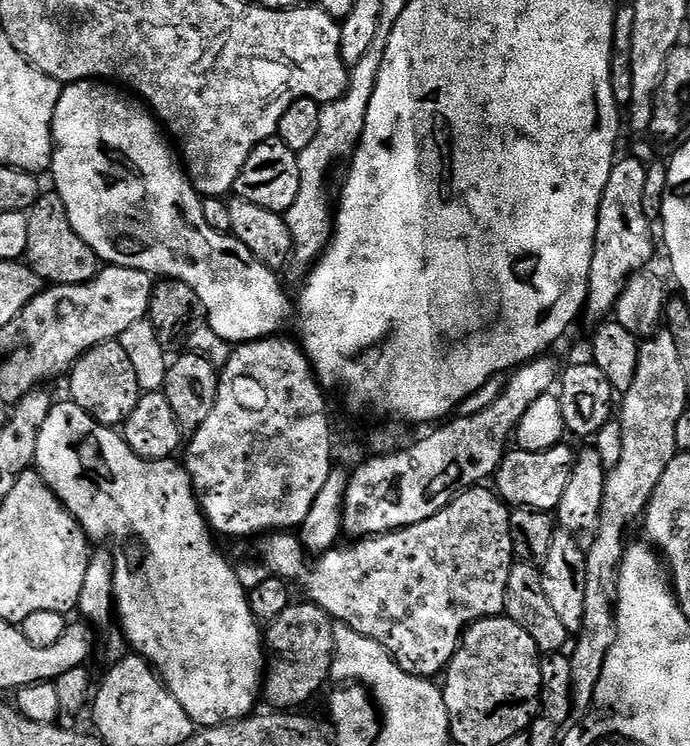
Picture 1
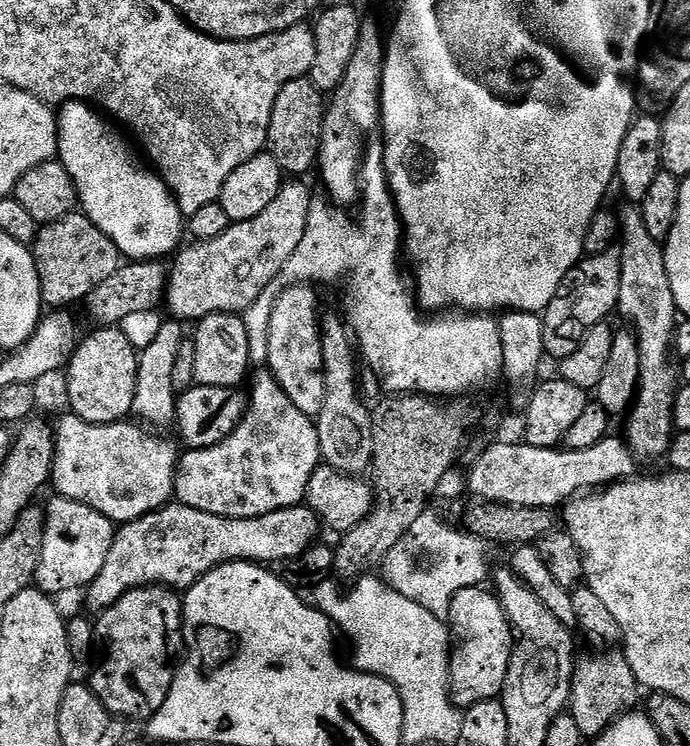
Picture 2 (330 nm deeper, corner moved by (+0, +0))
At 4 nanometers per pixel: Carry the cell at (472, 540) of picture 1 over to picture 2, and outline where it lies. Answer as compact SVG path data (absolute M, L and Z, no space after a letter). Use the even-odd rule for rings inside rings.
M169 502L164 507L159 508L157 512L151 512L146 514L142 518L138 518L134 522L129 524L121 524L115 529L112 545L110 546L110 554L106 554L106 562L102 566L102 570L98 570L98 578L94 578L91 584L86 589L86 595L88 595L88 608L93 614L99 614L105 612L108 607L114 602L118 602L118 598L122 598L131 588L151 588L153 586L163 586L173 590L187 590L193 588L199 580L206 574L210 574L219 564L231 564L233 560L246 560L250 564L263 564L265 566L276 566L281 562L287 562L298 558L313 544L317 543L318 537L316 536L322 532L322 525L320 519L312 513L312 509L307 506L297 506L294 508L283 508L282 510L274 510L270 514L262 514L258 518L246 518L245 520L231 520L225 516L219 516L218 514L206 514L202 510L194 510L190 506L179 502Z

